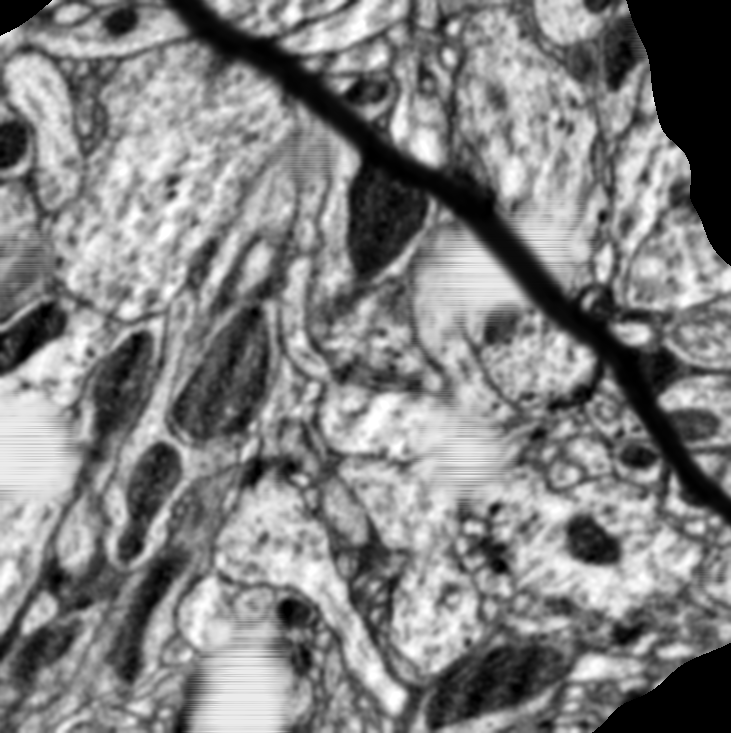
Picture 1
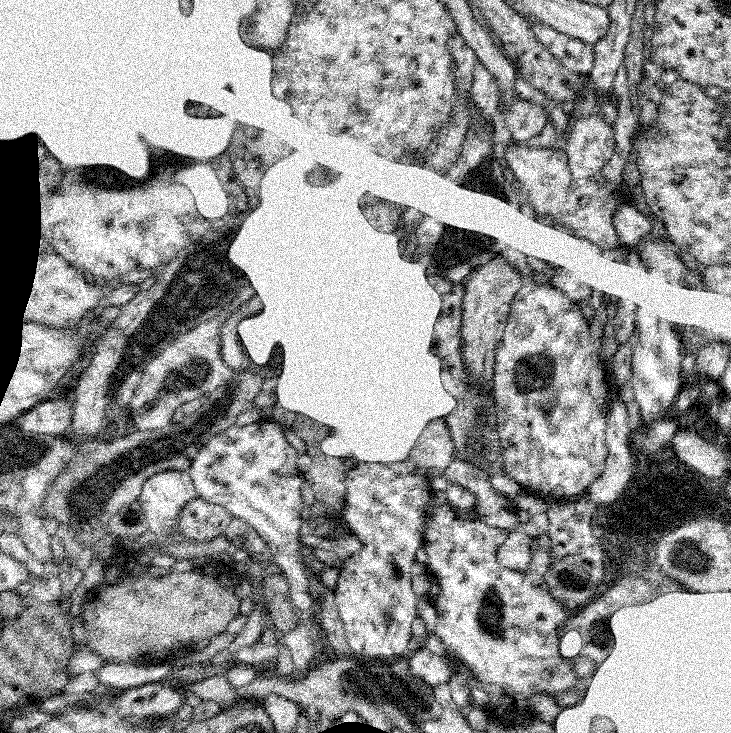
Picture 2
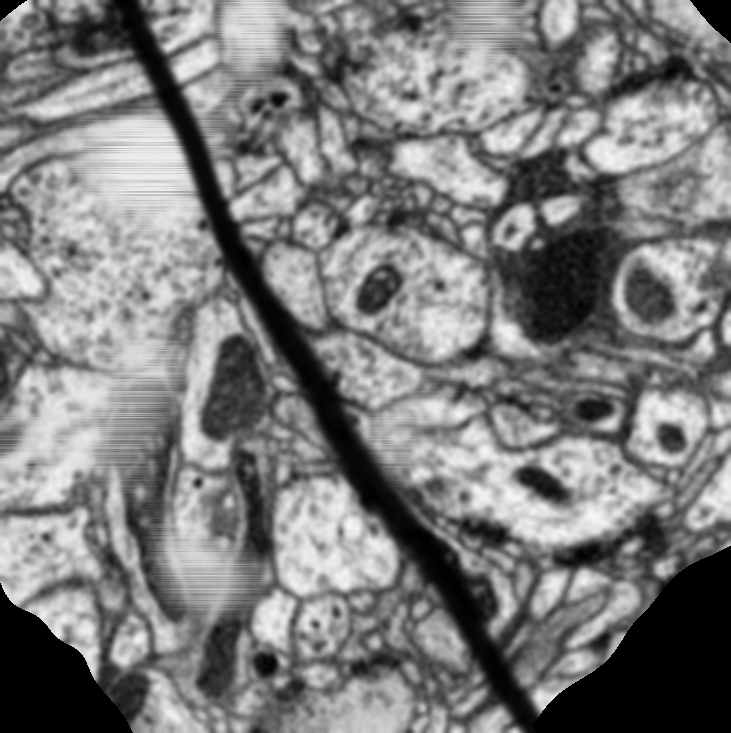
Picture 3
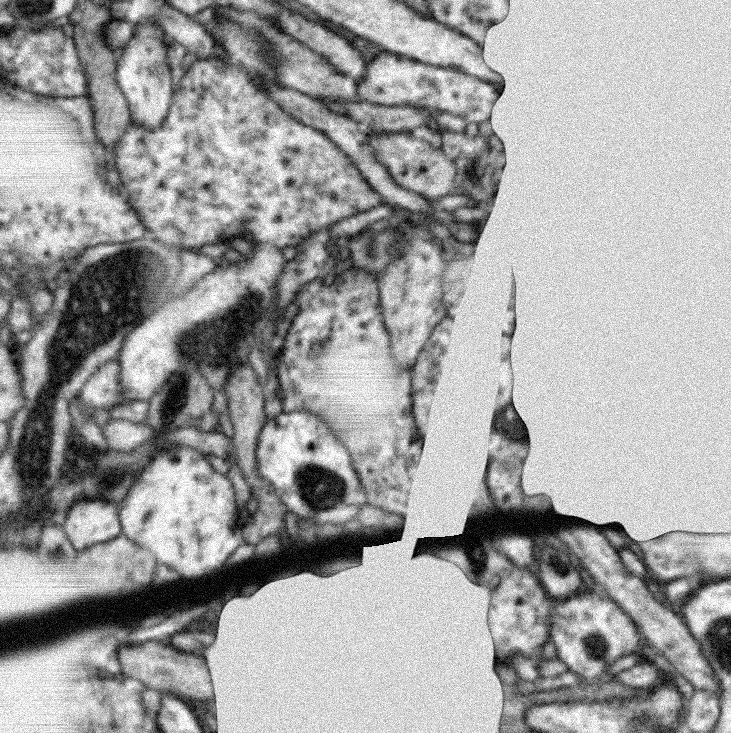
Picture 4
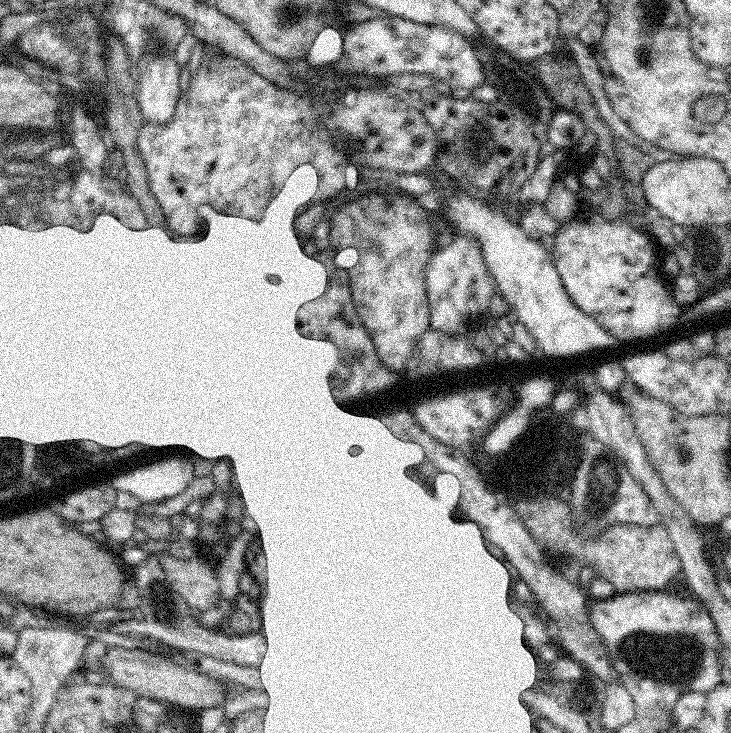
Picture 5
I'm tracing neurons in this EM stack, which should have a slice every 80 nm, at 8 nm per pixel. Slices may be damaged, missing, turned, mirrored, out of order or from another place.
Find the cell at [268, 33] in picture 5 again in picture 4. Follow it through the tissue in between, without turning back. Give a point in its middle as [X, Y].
[305, 72]

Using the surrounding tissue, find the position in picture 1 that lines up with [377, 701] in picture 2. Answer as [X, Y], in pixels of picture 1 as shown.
[476, 704]

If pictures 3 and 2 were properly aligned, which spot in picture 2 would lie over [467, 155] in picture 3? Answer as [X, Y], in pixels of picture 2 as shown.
[684, 278]

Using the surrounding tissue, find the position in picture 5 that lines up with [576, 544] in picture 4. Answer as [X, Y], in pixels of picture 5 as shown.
[507, 542]

